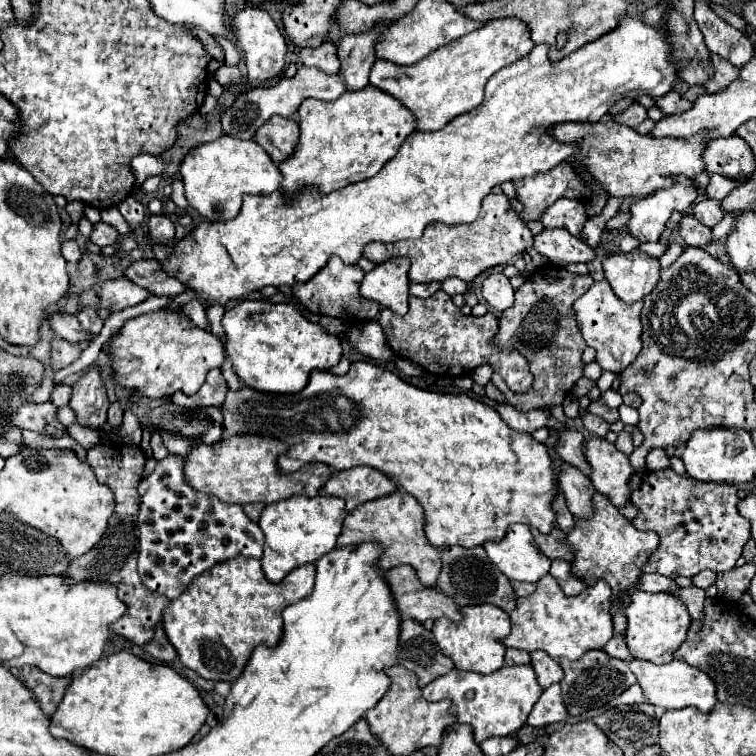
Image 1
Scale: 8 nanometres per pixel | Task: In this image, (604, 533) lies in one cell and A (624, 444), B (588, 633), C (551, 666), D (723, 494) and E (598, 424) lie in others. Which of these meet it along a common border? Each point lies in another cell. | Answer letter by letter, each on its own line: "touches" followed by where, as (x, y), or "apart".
A: apart
B: touches (608, 586)
C: apart
D: touches (657, 546)
E: apart

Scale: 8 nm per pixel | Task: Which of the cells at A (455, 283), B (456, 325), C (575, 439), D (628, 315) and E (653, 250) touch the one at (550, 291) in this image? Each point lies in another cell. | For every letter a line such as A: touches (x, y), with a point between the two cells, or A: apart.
A: apart
B: touches (520, 354)
C: apart
D: touches (576, 317)
E: apart

